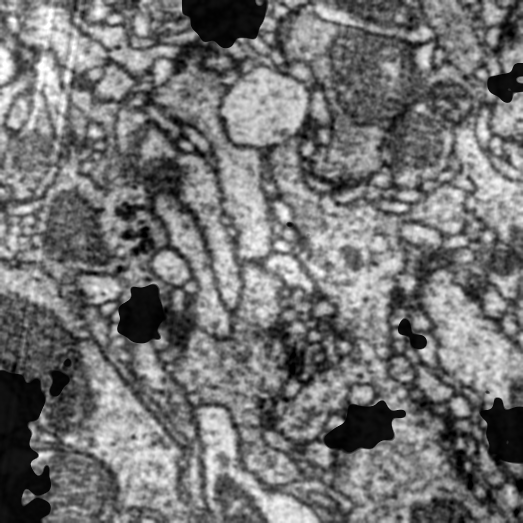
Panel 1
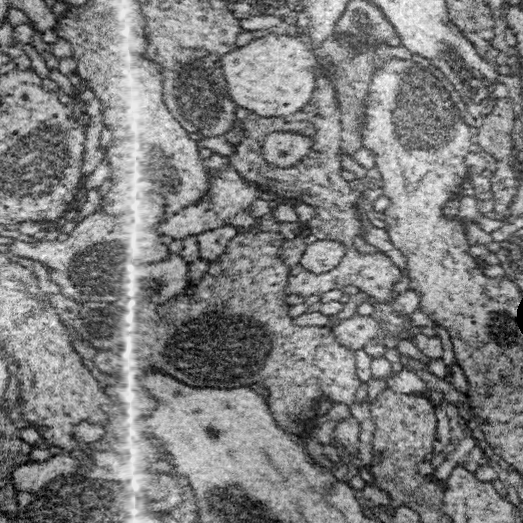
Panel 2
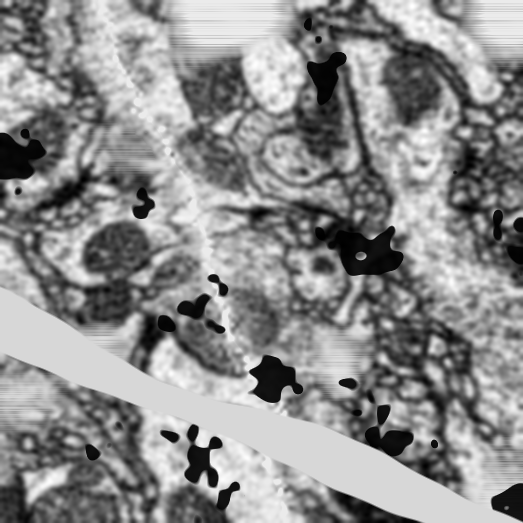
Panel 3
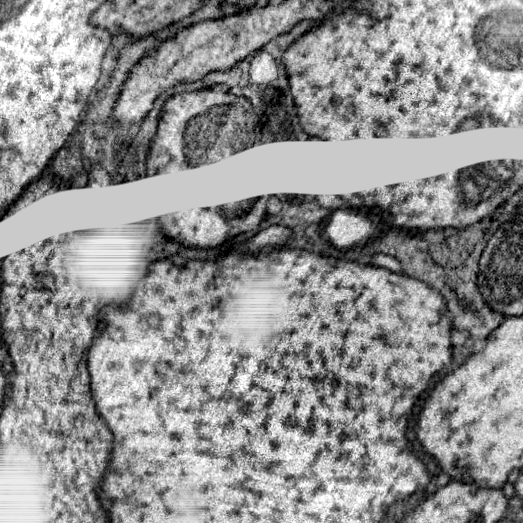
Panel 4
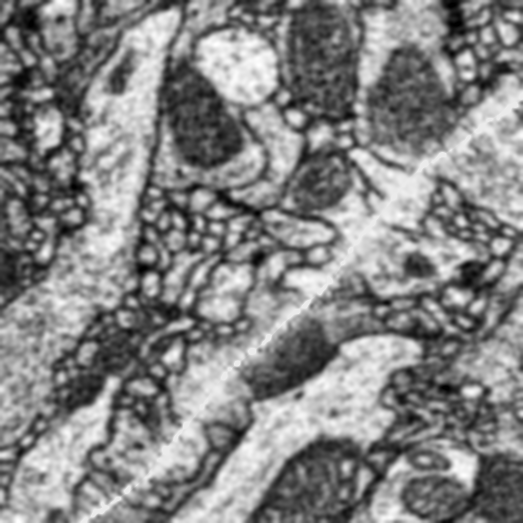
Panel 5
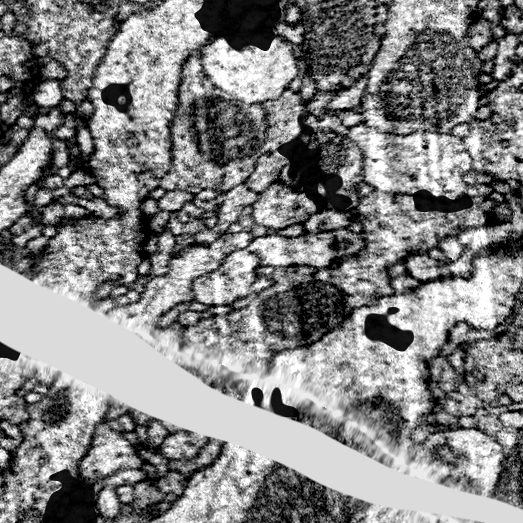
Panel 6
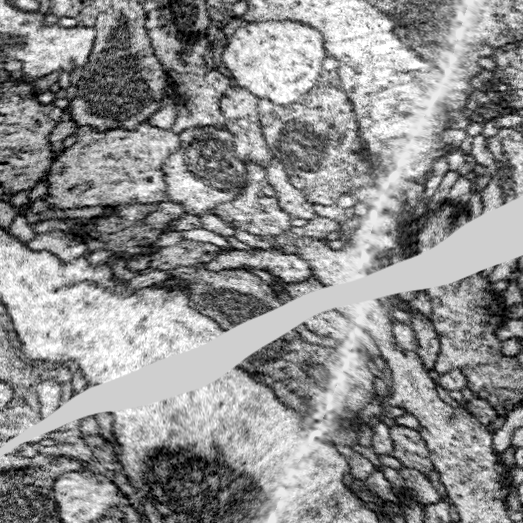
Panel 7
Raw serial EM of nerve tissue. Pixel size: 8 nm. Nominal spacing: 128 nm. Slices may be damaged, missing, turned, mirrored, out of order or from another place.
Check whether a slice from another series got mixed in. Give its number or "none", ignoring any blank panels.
4

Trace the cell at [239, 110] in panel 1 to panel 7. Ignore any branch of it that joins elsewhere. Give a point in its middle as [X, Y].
[273, 60]

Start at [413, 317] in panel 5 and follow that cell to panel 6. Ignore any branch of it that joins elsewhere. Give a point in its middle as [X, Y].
[402, 284]

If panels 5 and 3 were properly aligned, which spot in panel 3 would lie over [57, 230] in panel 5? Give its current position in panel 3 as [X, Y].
[476, 211]

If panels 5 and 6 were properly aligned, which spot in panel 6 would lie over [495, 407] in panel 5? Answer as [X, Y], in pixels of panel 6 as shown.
[521, 398]

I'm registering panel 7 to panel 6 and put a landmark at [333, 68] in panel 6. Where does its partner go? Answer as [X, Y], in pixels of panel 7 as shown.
[188, 67]

